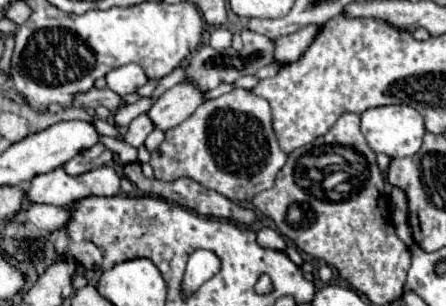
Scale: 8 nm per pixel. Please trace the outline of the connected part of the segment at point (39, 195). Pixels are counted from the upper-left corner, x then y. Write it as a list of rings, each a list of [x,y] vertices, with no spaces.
[[[56,167],[54,171],[50,173],[42,173],[42,175],[36,175],[30,185],[24,189],[28,201],[32,203],[48,203],[48,205],[58,205],[58,207],[72,207],[74,203],[78,203],[80,199],[86,199],[86,197],[112,197],[112,195],[118,195],[120,193],[120,177],[116,175],[116,171],[112,167],[98,167],[98,169],[92,169],[84,175],[78,175],[78,177],[72,177],[68,175],[62,167]]]

